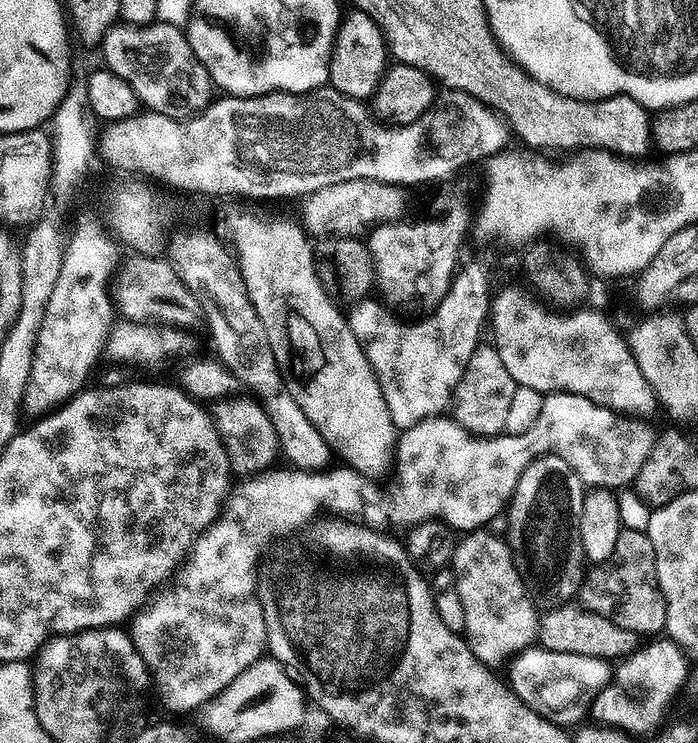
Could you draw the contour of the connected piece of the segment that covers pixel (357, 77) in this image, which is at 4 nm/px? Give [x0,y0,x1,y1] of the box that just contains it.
[328,10,390,102]

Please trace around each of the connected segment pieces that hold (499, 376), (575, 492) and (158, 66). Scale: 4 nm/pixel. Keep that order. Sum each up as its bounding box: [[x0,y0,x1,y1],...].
[[451,343,517,436],[508,456,586,606],[102,22,214,120]]

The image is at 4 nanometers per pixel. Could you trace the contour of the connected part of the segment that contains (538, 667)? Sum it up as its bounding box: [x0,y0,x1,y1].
[506,646,610,726]

